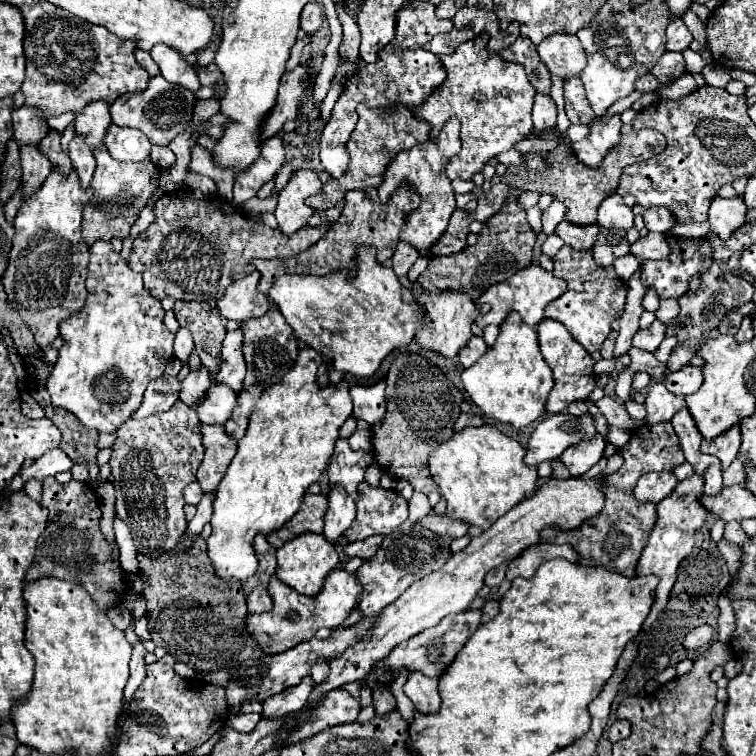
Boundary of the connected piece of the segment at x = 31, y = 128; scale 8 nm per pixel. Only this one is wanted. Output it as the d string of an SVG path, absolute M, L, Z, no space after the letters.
M21 106L19 110L13 112L13 138L19 148L37 146L49 132L51 126L33 108Z

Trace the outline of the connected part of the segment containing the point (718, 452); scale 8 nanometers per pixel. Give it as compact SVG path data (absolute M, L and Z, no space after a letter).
M735 424L731 430L727 430L727 434L721 434L719 438L713 438L711 442L703 440L701 450L705 454L717 456L725 470L735 460L735 456L739 452L739 444L741 444L741 432L739 432L739 424Z

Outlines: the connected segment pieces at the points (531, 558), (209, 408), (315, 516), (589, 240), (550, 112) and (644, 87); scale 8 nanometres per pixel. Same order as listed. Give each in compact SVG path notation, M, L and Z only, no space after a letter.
M543 542L539 546L531 546L521 556L517 556L515 560L509 562L507 580L513 580L517 576L531 578L535 574L535 570L539 568L539 564L543 564L545 560L553 560L553 558L565 558L569 562L577 562L579 554L575 554L573 546L563 546L563 544Z
M211 384L205 394L205 400L195 408L195 412L203 424L221 426L229 420L235 406L237 406L235 390L231 390L229 386Z
M307 492L299 512L287 522L287 526L269 534L267 540L275 548L281 548L285 542L297 538L303 532L323 532L323 514L325 514L325 510L327 510L327 496Z
M563 220L555 234L571 248L575 250L591 250L591 246L595 244L595 238L599 234L599 226L597 224L589 224L589 226L575 226L567 220Z
M535 94L533 124L539 136L547 136L555 130L555 116L557 116L557 110L555 110L555 102L551 100L551 96Z
M645 74L645 76L641 76L637 80L637 86L635 88L641 94L649 94L649 92L655 92L659 88L659 82L657 82L657 78L653 74Z

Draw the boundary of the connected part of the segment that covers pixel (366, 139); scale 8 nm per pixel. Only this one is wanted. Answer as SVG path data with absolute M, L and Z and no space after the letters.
M365 104L357 106L359 119L353 130L349 142L347 142L347 152L351 162L348 164L347 174L339 180L342 182L341 188L347 191L365 190L365 188L379 188L389 162L403 150L409 150L421 142L429 140L431 126L423 120L417 120L411 112L407 112L403 106L395 108L381 108L381 110L369 110Z

